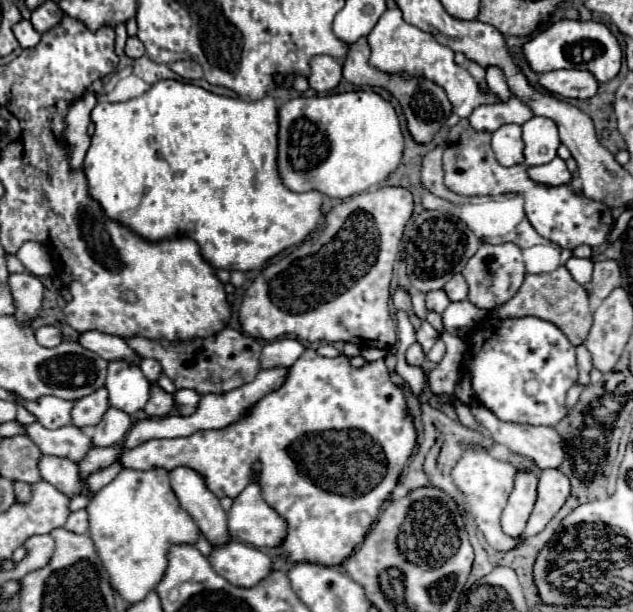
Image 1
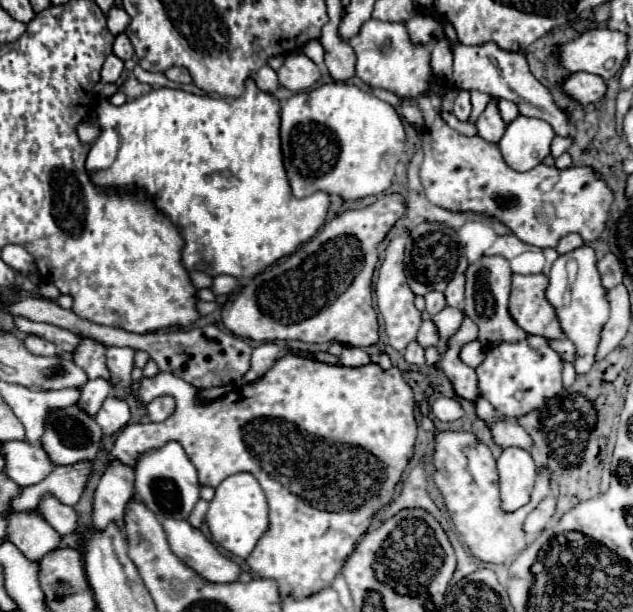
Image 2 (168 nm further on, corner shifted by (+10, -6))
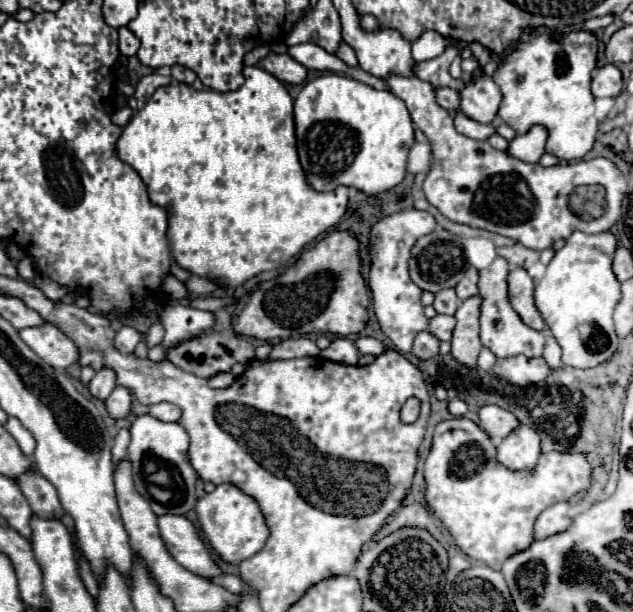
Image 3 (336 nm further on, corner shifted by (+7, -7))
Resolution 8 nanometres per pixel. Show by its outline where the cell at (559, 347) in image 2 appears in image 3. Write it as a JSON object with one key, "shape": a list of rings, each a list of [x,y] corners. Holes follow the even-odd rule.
{"shape":[[[495,258],[495,262],[479,272],[479,296],[481,296],[481,344],[489,348],[497,358],[503,356],[541,356],[545,348],[545,336],[523,324],[519,314],[513,310],[507,296],[507,260]]]}

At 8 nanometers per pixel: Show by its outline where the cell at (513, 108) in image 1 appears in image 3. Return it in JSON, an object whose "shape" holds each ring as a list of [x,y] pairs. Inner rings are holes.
{"shape":[[[437,88],[437,102],[445,110],[459,110],[461,108],[461,94],[451,88]]]}

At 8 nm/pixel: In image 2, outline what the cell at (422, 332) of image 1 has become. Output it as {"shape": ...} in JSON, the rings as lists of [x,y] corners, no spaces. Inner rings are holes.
{"shape":[[[430,319],[422,323],[422,327],[420,327],[420,331],[418,331],[416,341],[418,341],[424,349],[426,349],[426,347],[432,347],[432,345],[436,345],[436,343],[440,341],[438,329],[436,329],[436,325],[434,325]]]}

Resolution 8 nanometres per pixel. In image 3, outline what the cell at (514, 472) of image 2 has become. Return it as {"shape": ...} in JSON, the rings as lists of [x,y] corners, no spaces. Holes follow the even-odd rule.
{"shape":[[[519,426],[511,436],[503,438],[501,444],[497,446],[497,460],[515,472],[523,470],[533,470],[537,460],[541,456],[539,450],[539,434],[533,428]]]}

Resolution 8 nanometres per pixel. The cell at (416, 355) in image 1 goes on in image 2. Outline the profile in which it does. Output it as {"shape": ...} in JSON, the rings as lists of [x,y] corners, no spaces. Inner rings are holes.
{"shape":[[[412,341],[406,351],[404,351],[404,357],[408,363],[414,363],[414,365],[424,365],[426,359],[424,359],[424,347],[420,347],[416,341]]]}

